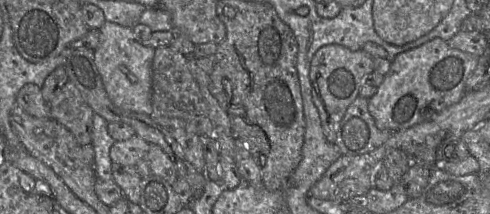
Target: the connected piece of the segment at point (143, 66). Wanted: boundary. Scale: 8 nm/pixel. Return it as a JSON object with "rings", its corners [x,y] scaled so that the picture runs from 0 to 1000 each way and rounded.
{"rings":[[[216,98],[200,145],[202,145],[202,210],[192,234],[194,294],[208,360],[214,421],[224,467],[235,495],[243,505],[306,537],[310,523],[310,304],[312,304],[316,229],[306,215],[298,215],[290,206],[288,192],[278,173],[271,131],[265,131],[265,126],[253,126],[247,117]]]}

